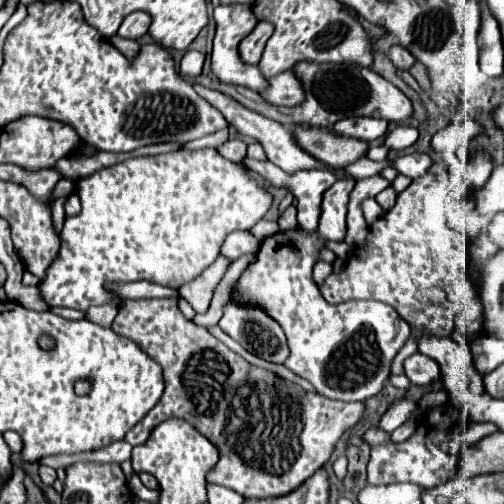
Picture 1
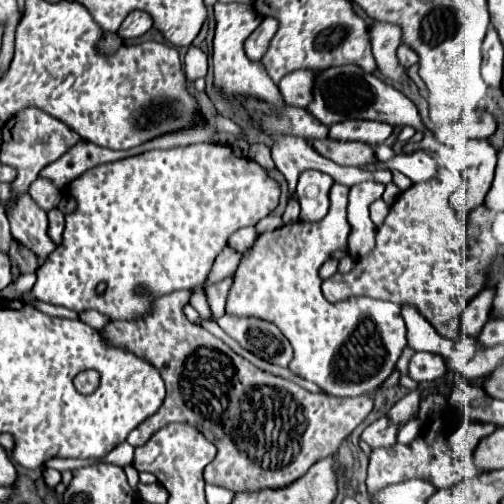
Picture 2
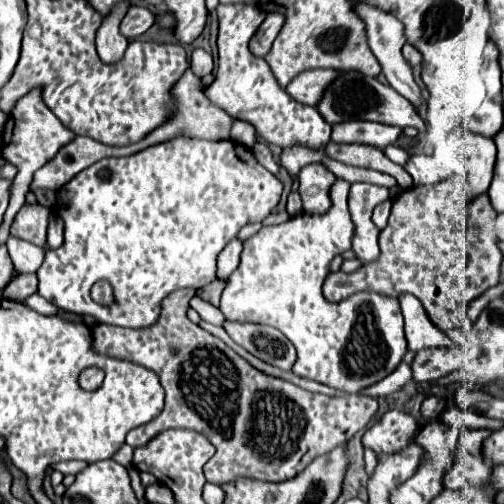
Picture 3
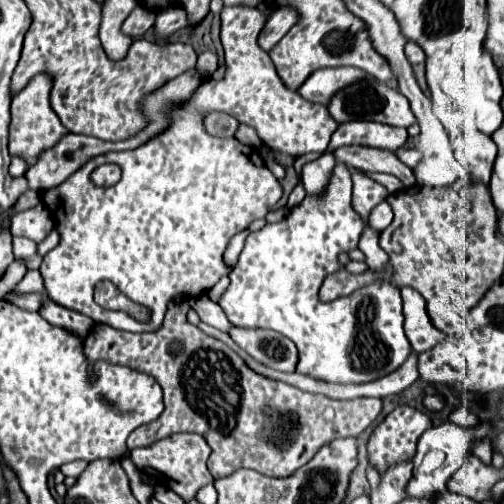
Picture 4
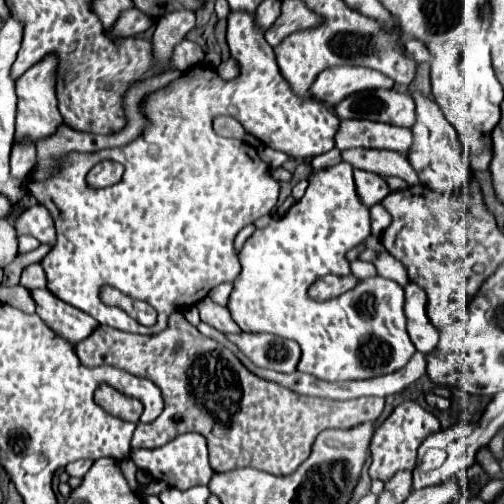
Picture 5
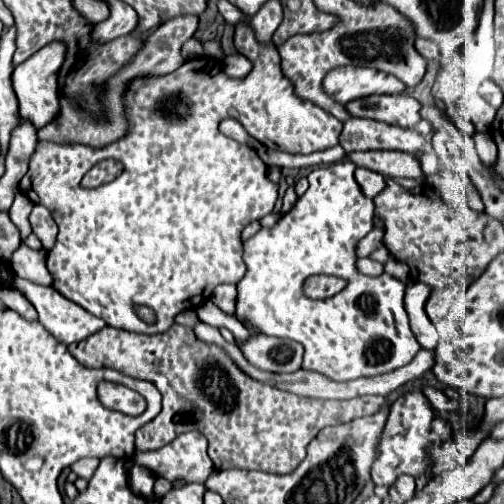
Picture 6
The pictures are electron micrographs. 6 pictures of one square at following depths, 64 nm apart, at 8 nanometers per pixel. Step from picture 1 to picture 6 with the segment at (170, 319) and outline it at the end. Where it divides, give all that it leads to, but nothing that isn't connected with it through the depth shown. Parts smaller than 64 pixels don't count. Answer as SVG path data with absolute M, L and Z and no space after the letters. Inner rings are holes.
M174 324L164 334L140 334L104 326L100 332L88 336L86 340L70 344L68 350L80 364L88 368L112 368L132 378L148 380L160 390L162 410L154 420L150 420L136 432L138 452L158 450L168 442L172 442L176 436L188 430L198 430L208 438L210 458L216 470L244 468L244 470L264 470L272 474L290 474L304 460L306 446L310 444L312 438L316 438L316 434L322 428L344 424L360 416L368 416L376 412L380 404L384 404L382 396L358 396L350 400L314 400L314 398L300 398L296 394L282 392L278 388L270 388L244 376L240 368L236 368L236 364L228 360L228 356L224 356L222 348L198 342L192 336L192 328L180 324Z

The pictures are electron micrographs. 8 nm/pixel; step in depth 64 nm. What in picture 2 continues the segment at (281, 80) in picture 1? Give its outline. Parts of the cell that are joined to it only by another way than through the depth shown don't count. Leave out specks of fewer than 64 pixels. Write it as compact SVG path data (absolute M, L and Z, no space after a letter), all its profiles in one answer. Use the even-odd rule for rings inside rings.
M300 70L300 72L290 72L288 76L284 76L284 80L278 84L278 88L288 104L306 108L312 102L314 84L316 84L316 72Z

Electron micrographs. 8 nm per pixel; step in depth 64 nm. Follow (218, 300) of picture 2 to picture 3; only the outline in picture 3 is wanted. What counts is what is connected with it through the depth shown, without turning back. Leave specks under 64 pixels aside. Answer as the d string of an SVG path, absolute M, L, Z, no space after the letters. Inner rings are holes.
M216 280L216 282L212 282L212 284L204 286L204 288L200 288L200 290L198 290L198 294L200 294L204 300L208 300L210 304L218 306L220 292L222 292L222 288L224 288L224 286L226 286L226 282L222 282L222 280Z

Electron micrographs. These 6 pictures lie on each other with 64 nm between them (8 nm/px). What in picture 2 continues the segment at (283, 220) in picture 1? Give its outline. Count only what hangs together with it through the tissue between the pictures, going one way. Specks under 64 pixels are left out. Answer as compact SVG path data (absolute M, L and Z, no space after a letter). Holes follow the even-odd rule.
M292 196L292 198L288 200L288 206L286 206L286 212L284 212L282 220L284 220L284 224L290 224L290 222L298 220L298 216L300 216L300 204L298 204L298 200Z

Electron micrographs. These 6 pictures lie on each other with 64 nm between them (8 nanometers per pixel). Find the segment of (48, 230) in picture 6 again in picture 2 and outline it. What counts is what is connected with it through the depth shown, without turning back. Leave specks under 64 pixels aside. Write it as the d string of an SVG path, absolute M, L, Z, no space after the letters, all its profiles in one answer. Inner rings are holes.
M20 196L16 206L8 212L12 238L32 252L38 254L40 264L46 260L48 252L56 248L56 244L48 236L48 218L46 212L28 196Z

